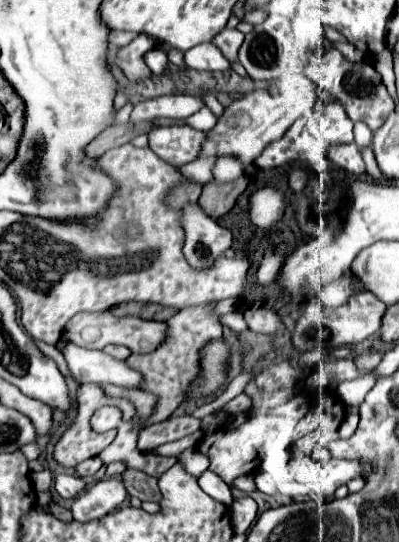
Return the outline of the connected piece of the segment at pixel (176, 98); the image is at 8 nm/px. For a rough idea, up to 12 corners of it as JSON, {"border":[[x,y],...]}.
{"border":[[162,95],[138,103],[132,121],[184,119],[202,109],[194,95]]}

